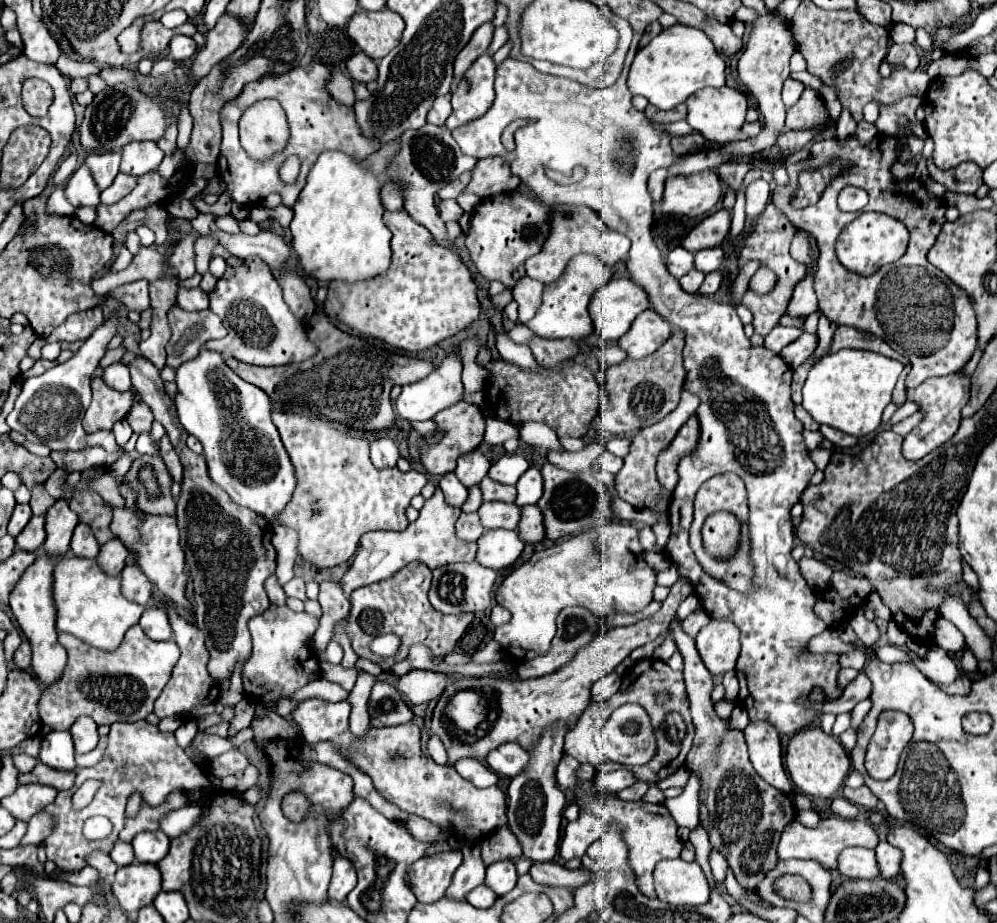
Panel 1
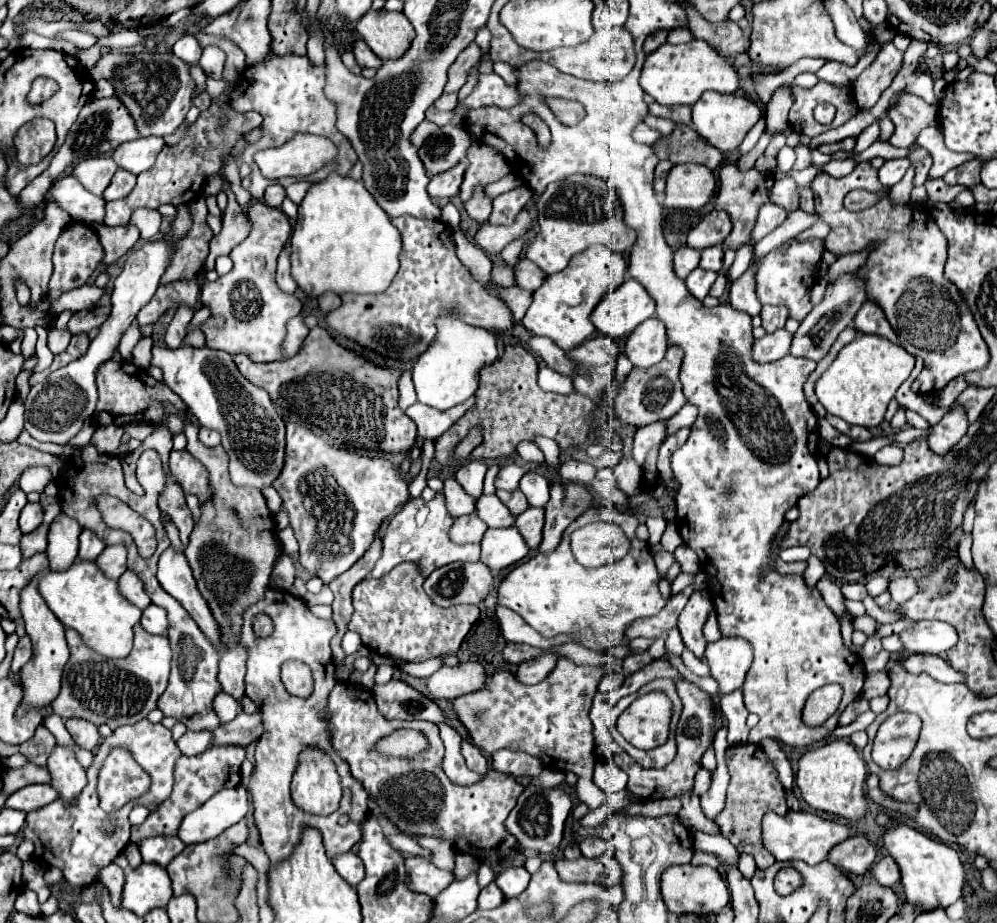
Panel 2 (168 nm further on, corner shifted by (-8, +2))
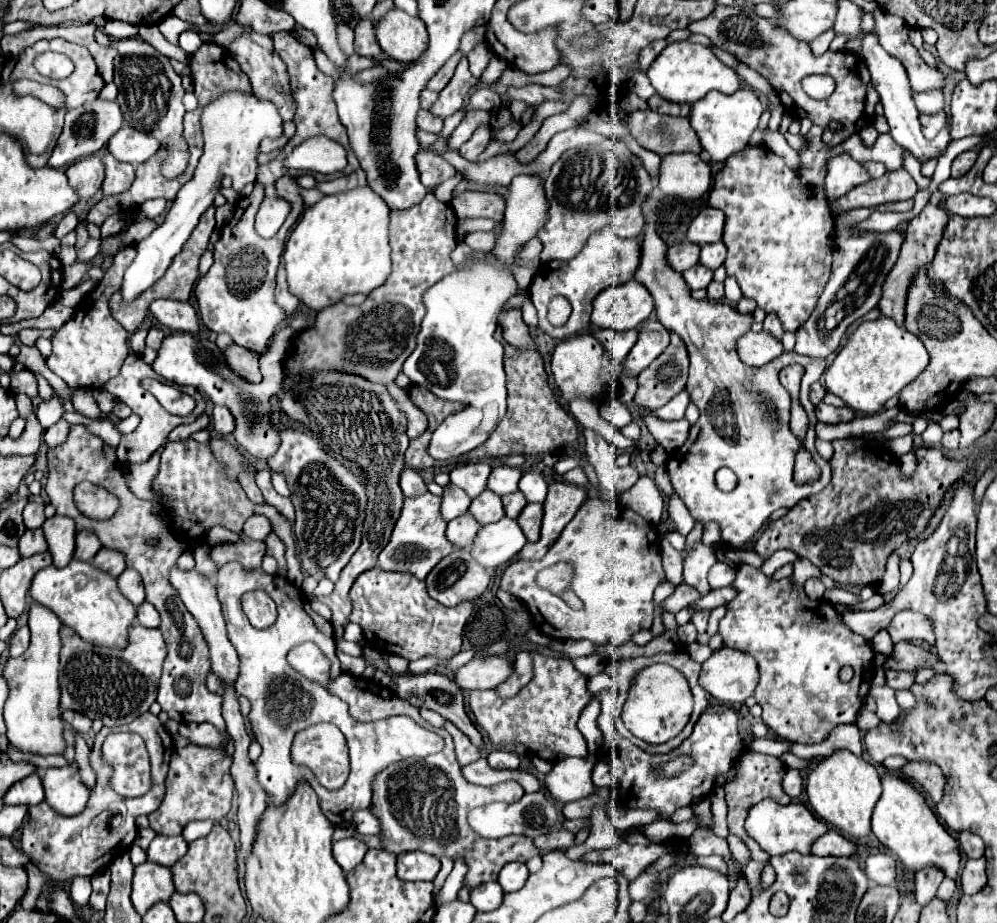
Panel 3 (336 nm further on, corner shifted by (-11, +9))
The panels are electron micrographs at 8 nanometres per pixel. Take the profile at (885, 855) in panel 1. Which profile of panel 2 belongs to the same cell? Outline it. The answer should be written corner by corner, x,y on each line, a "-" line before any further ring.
890,855
882,857
880,861
876,861
870,869
872,879
884,887
894,887
900,881
900,869
896,865
896,861
892,861

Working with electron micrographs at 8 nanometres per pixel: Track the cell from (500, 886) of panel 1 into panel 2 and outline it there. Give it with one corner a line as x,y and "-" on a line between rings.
510,867
496,877
496,885
500,887
506,899
520,895
528,887
528,881
530,881
530,873
524,867

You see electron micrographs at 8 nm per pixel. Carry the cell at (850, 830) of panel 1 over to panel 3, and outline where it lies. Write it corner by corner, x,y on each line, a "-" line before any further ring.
761,800
749,810
749,816
745,820
745,830
751,838
759,842
759,846
769,854
769,856
779,856
787,852
799,852
799,854
811,854
811,842
815,838
821,838
823,834
829,832
827,824
815,818
815,814
803,806
803,804
787,804
781,806
771,800

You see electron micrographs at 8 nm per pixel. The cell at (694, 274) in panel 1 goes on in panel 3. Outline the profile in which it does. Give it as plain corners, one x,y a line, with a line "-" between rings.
697,264
697,266
689,268
689,270
685,270
683,278
685,278
685,282
687,282
687,286
691,290
699,290
699,288
707,288
709,286
709,282
713,280
713,272
707,266

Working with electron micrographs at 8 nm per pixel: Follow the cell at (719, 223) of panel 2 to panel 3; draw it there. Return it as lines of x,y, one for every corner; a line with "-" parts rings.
703,208
687,230
687,240
693,244
719,242
725,226
725,214
717,208

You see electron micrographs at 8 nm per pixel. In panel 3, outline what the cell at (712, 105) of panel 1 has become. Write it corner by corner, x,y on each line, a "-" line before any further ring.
741,88
735,94
721,94
717,90
713,90
713,92
707,92
699,102
695,102
691,106
689,118
691,118
691,126
697,132
707,156
715,162
723,162
731,154
735,154
747,146
749,136
753,134
753,130
759,124
761,112
763,112
763,104
753,90

